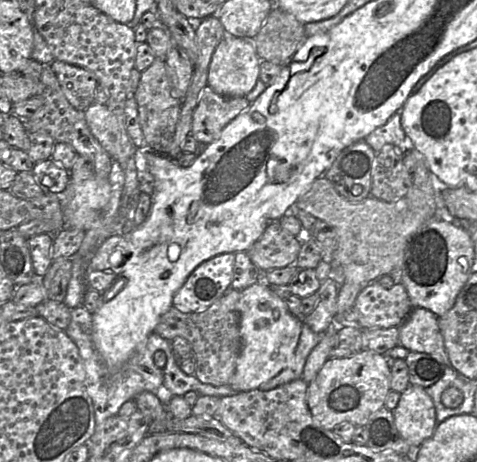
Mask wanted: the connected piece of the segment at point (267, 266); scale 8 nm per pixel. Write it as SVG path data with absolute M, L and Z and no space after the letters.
M270 223L261 238L246 250L251 261L262 273L291 267L297 260L301 240L292 236L279 223Z

